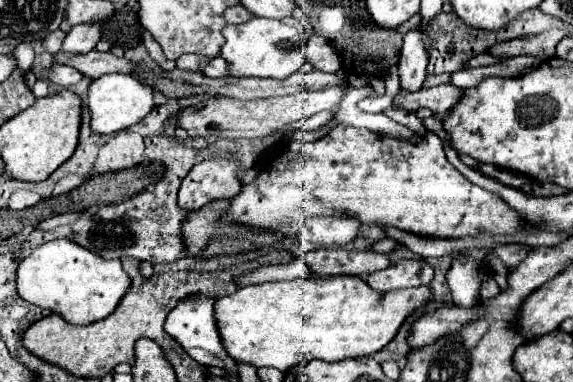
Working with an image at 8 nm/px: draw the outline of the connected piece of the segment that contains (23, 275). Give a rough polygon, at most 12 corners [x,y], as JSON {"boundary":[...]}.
{"boundary":[[51,240],[17,266],[23,300],[69,324],[107,318],[121,260]]}

